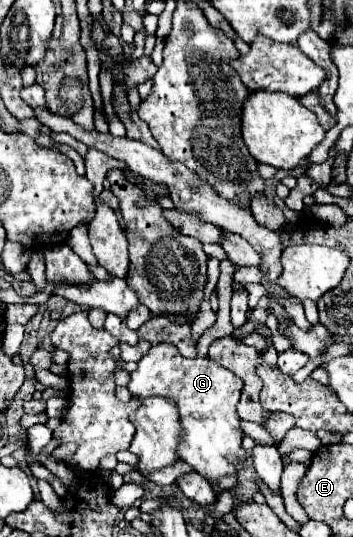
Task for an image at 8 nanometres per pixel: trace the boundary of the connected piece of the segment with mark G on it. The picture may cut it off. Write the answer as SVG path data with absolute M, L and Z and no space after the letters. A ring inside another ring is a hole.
M162 342L152 346L148 354L138 362L138 368L130 372L128 390L138 398L162 396L178 406L184 438L178 446L180 458L196 472L206 476L214 486L214 492L220 494L222 490L218 486L218 480L224 476L240 474L246 460L246 450L242 448L242 420L236 414L242 384L242 378L222 368L220 364L208 358L184 358L174 344ZM230 454L236 456L236 462L228 460Z

